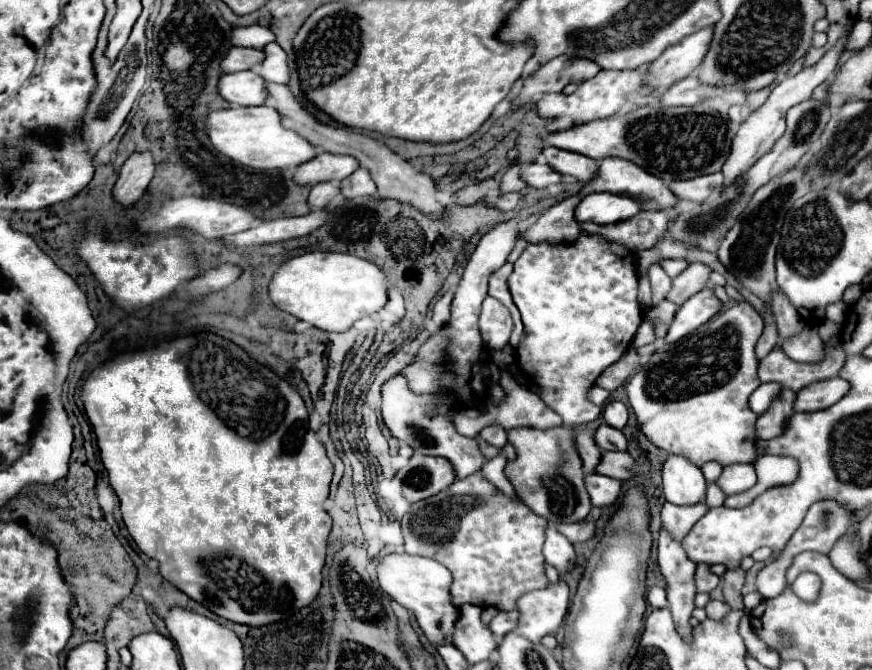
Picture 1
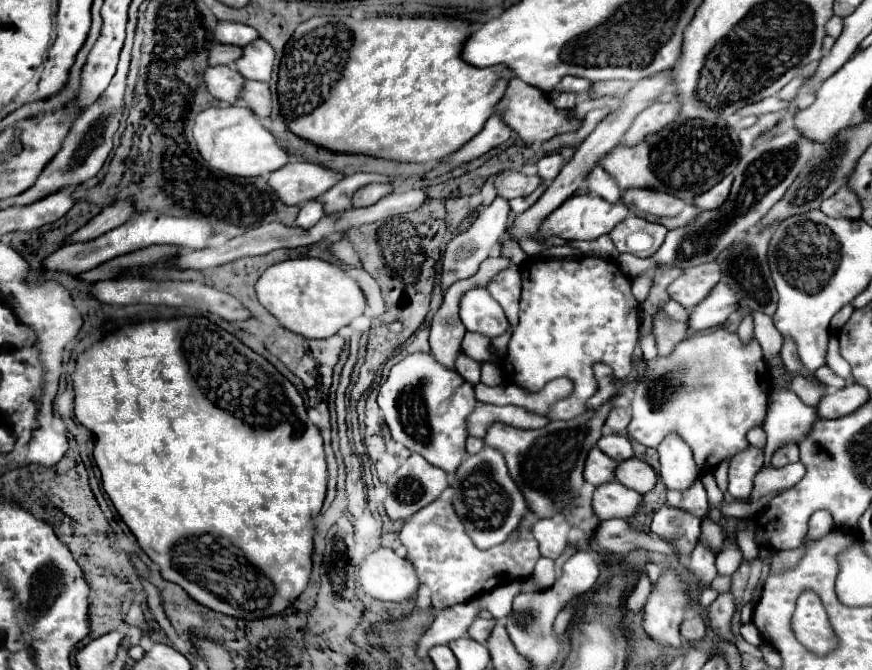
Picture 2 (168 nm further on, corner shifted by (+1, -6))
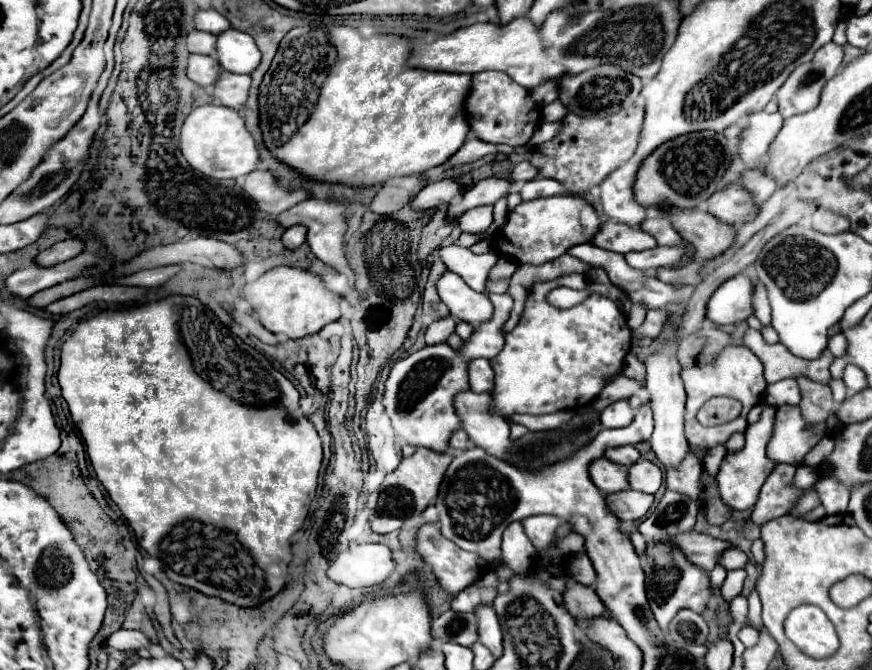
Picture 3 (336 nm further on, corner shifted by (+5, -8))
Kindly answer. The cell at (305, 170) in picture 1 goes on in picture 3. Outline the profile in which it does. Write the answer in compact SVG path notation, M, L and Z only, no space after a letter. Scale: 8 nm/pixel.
M253 171L245 177L243 191L253 199L257 209L277 215L283 213L285 209L297 205L299 201L307 199L305 191L287 191L277 185L275 177L267 171Z

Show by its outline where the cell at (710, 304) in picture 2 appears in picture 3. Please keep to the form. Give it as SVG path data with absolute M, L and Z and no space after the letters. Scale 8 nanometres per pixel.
M743 273L725 281L707 305L707 319L717 325L737 325L749 315L753 315L753 281Z

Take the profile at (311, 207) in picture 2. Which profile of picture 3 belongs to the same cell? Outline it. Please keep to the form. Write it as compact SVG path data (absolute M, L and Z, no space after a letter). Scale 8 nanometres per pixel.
M293 225L293 227L289 227L289 229L283 233L281 241L283 241L285 249L297 249L297 247L305 241L305 235L307 235L305 227L301 227L301 225Z

